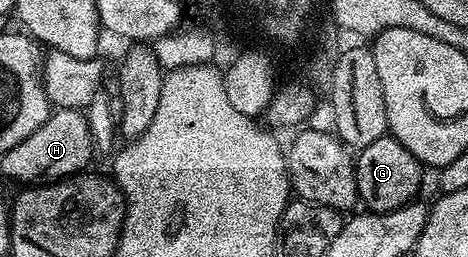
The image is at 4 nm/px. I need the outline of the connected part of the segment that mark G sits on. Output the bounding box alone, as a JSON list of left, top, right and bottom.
[356,135,421,213]

